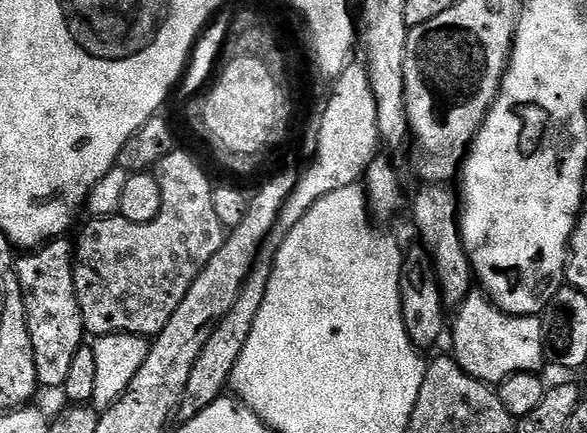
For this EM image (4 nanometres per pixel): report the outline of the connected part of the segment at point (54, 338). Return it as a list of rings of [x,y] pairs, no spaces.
[[[65,237],[54,239],[39,246],[37,250],[23,253],[17,259],[16,269],[18,272],[18,283],[26,309],[26,323],[28,332],[32,336],[32,348],[36,360],[36,376],[39,387],[50,390],[65,387],[68,380],[68,368],[75,358],[76,352],[84,345],[84,327],[82,324],[82,313],[80,304],[76,300],[76,288],[74,287],[74,242]]]

